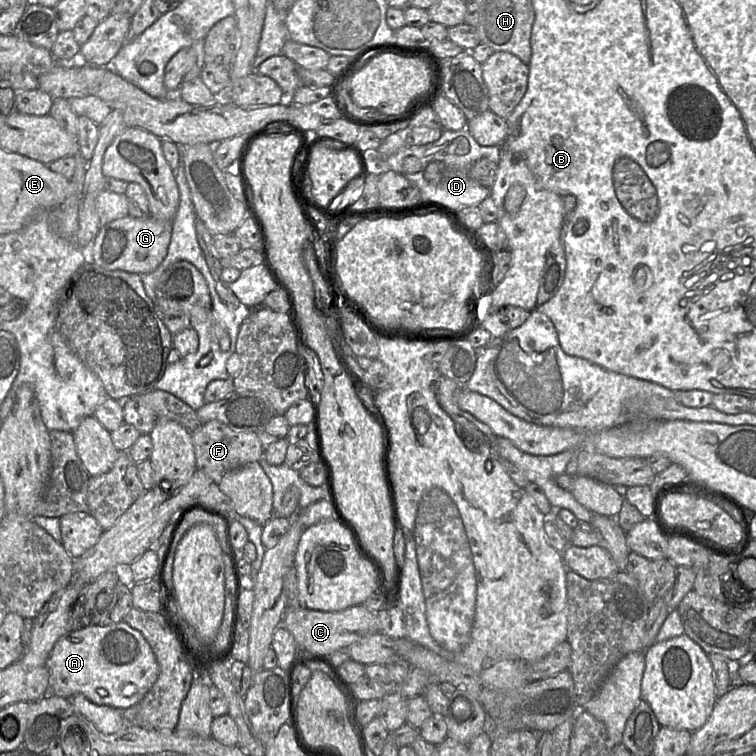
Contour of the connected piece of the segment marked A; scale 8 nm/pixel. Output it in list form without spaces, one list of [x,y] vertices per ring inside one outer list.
[[[125,622],[106,626],[91,626],[72,631],[54,645],[46,662],[49,670],[49,690],[54,696],[69,698],[81,694],[92,703],[121,711],[139,703],[153,686],[159,675],[155,655],[142,634]]]

